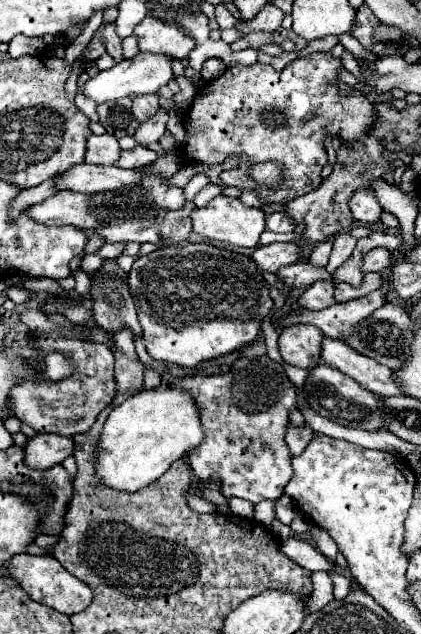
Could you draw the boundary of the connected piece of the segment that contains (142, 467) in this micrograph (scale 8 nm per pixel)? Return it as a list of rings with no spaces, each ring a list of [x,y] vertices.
[[[160,387],[138,393],[118,405],[102,429],[100,451],[96,459],[96,473],[102,483],[120,491],[138,491],[160,475],[188,451],[204,441],[200,411],[196,399],[186,389]]]

